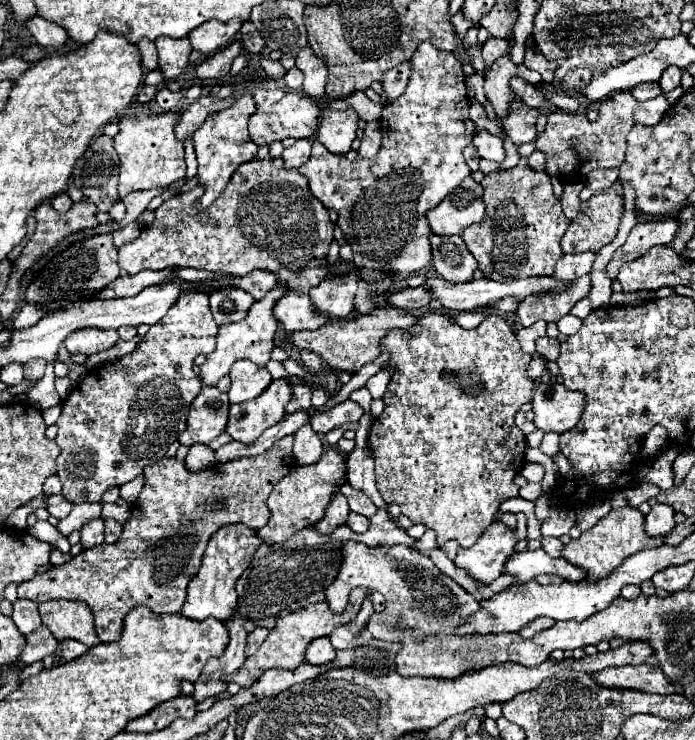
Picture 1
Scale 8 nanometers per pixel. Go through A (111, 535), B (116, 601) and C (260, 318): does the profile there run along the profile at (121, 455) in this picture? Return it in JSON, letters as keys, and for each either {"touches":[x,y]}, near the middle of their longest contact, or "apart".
{"A":"apart","B":{"touches":[151,463]},"C":{"touches":[215,341]}}

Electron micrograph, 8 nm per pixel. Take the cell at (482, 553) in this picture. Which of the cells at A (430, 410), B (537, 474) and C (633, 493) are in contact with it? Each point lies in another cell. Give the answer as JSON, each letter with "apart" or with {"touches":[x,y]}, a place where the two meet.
{"A":{"touches":[478,536]},"B":"apart","C":"apart"}

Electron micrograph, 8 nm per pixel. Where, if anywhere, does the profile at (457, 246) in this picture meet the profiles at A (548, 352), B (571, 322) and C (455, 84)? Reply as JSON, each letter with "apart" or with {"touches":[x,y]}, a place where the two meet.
{"A":"apart","B":"apart","C":{"touches":[430,247]}}

